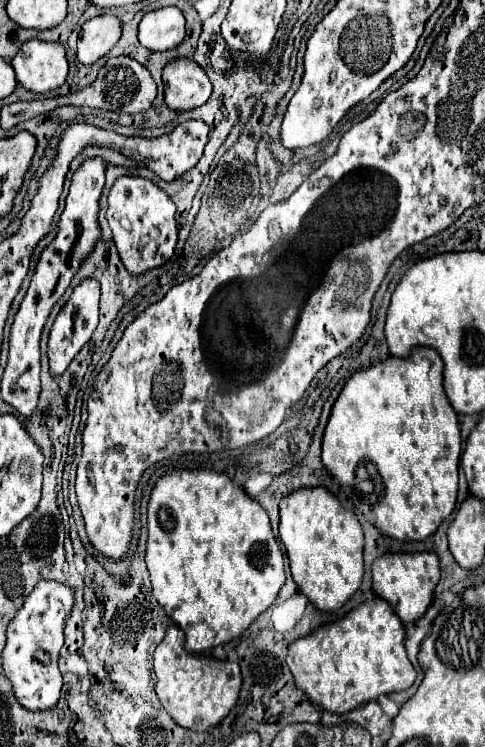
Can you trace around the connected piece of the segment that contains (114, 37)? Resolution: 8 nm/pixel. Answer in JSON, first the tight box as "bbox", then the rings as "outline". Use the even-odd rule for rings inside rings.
{"bbox":[78,15,122,65],"outline":[[[98,15],[82,25],[78,39],[78,61],[84,65],[96,63],[120,39],[122,25],[116,15]]]}

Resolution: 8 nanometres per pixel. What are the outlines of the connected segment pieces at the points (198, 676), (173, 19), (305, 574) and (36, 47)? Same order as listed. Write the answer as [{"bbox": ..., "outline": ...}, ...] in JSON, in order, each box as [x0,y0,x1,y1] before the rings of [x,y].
[{"bbox":[154,625,242,731],"outline":[[[170,625],[166,637],[158,643],[154,651],[154,671],[158,677],[156,693],[162,707],[180,727],[192,731],[208,731],[214,729],[238,701],[238,693],[242,687],[240,665],[230,659],[218,661],[214,657],[188,653],[184,649],[184,641],[186,639],[182,629]]]},{"bbox":[140,7,186,51],"outline":[[[160,7],[140,21],[140,43],[150,51],[174,49],[184,41],[186,19],[178,7]]]},{"bbox":[280,489,364,611],"outline":[[[300,489],[282,499],[280,539],[286,547],[298,591],[306,595],[318,611],[336,611],[358,591],[364,573],[362,527],[356,515],[346,511],[328,489]]]},{"bbox":[12,39,68,93],"outline":[[[32,39],[22,45],[22,49],[12,59],[12,67],[18,81],[34,93],[44,93],[64,85],[68,75],[64,45],[46,43],[40,39]]]}]

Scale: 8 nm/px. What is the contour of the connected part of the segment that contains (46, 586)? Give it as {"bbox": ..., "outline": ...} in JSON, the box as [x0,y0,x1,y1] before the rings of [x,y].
{"bbox":[2,581,74,711],"outline":[[[40,581],[26,597],[22,609],[12,617],[6,629],[6,647],[2,651],[2,669],[12,683],[16,701],[28,711],[46,711],[58,703],[62,689],[62,673],[58,669],[58,653],[64,643],[64,623],[74,605],[70,587],[58,581]]]}

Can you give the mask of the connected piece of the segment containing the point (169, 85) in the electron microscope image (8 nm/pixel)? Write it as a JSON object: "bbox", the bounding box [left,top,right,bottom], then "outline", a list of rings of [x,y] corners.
{"bbox":[164,59,212,111],"outline":[[[174,59],[164,73],[164,103],[174,111],[188,111],[208,101],[212,83],[202,67],[192,59]]]}

